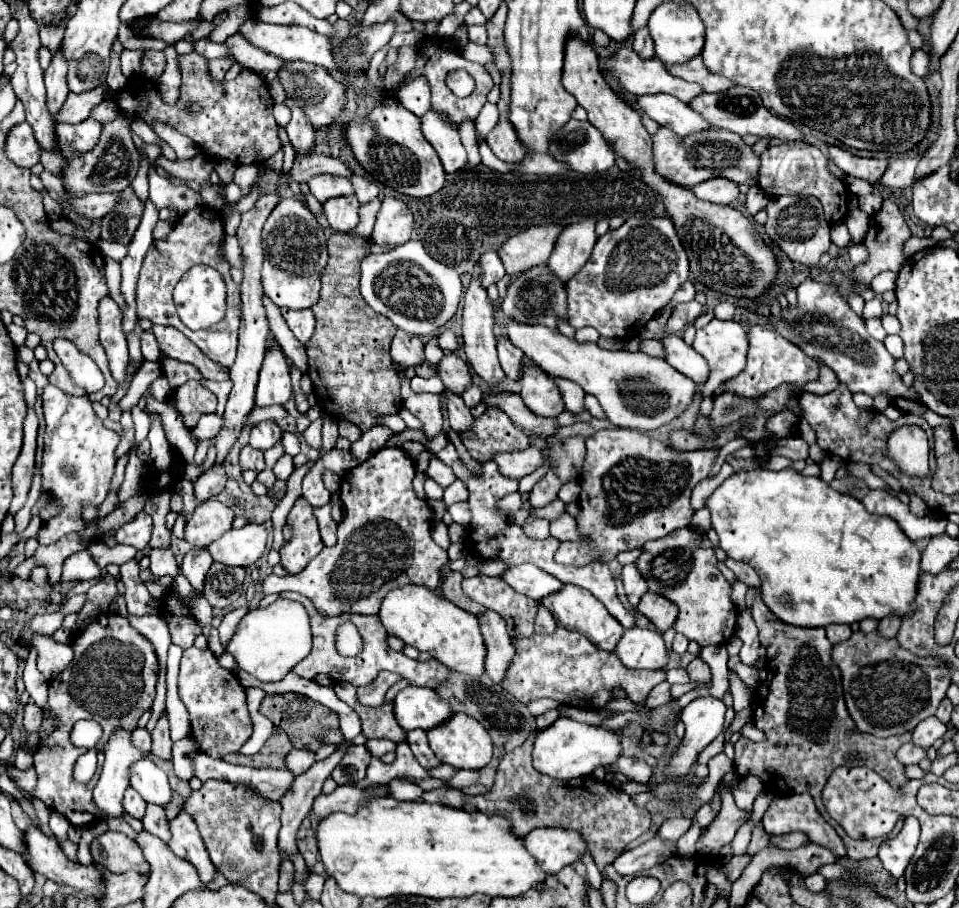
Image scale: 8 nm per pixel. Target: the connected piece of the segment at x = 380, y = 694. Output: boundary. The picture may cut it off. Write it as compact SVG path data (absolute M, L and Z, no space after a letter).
M379 673L377 681L367 686L361 686L357 688L358 701L369 707L379 707L381 703L385 703L385 693L391 685L395 685L401 677L397 677L395 673Z

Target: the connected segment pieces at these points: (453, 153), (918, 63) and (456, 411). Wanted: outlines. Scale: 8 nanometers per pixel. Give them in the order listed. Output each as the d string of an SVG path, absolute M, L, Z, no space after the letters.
M429 109L423 117L423 135L425 139L435 147L443 167L447 173L457 173L463 171L467 167L467 153L465 147L459 139L457 129L453 129L453 125L449 125L441 113Z
M917 49L913 53L913 59L911 59L911 71L919 77L927 77L929 75L929 53L923 51L923 49Z
M443 391L443 397L449 403L449 425L451 429L461 435L465 431L469 431L473 427L473 415L469 413L469 409L465 407L463 399L459 395L453 395L449 391Z

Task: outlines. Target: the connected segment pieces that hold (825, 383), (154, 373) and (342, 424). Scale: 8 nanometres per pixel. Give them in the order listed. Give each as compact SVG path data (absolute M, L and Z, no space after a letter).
M821 365L821 375L819 375L819 379L817 379L817 381L807 383L803 391L811 391L811 393L817 393L817 395L825 395L825 393L829 393L829 391L837 389L837 385L839 385L837 375L833 375L829 367Z
M143 362L141 369L134 376L127 394L119 401L118 406L123 410L130 411L138 404L143 392L146 391L149 384L160 375L161 367L159 362Z
M339 421L339 437L345 437L345 439L349 439L353 443L353 441L357 441L361 437L361 429L351 425L349 421Z

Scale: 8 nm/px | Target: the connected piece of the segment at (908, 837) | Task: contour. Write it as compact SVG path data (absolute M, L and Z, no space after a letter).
M905 817L905 825L901 829L899 835L895 835L893 839L885 839L879 847L879 859L883 863L883 867L893 875L893 877L901 877L905 867L909 865L915 847L919 841L919 821L915 817Z

